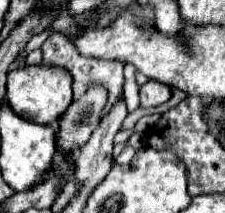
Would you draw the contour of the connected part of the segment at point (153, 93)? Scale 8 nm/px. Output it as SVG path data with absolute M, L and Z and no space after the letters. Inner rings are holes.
M148 81L140 87L140 107L158 107L170 99L170 87L160 81Z

